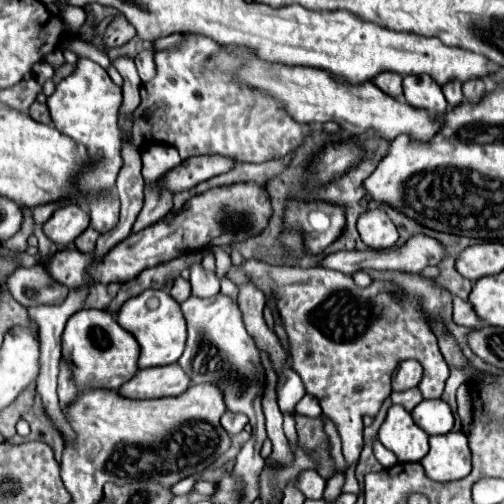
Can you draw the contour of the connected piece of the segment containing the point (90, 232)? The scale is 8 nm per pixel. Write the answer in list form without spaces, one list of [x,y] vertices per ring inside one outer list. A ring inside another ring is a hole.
[[[90,226],[86,232],[82,232],[78,238],[76,238],[76,248],[80,250],[80,252],[92,252],[94,248],[96,248],[96,240],[98,240],[98,232]]]

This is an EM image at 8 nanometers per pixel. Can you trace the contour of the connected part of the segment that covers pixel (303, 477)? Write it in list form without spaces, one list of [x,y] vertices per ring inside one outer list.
[[[304,470],[298,476],[298,488],[306,494],[306,498],[322,498],[326,480],[316,470]]]

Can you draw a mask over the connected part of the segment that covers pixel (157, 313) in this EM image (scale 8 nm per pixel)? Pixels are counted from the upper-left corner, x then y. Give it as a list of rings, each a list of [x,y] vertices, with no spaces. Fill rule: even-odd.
[[[146,290],[140,296],[126,300],[118,312],[118,322],[134,334],[142,352],[138,358],[140,368],[166,366],[178,362],[186,344],[186,320],[180,312],[180,304],[166,290]]]

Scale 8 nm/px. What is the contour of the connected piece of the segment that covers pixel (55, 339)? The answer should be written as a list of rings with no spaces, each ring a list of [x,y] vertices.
[[[76,288],[76,290],[70,290],[68,292],[68,298],[62,302],[62,304],[56,304],[56,306],[34,306],[34,308],[26,308],[28,310],[28,316],[38,324],[42,324],[40,328],[40,364],[42,364],[42,370],[40,370],[40,380],[38,380],[38,386],[36,386],[36,392],[40,394],[42,398],[42,404],[46,408],[46,414],[50,416],[52,424],[68,438],[72,440],[72,428],[68,426],[68,422],[64,420],[62,412],[60,412],[60,404],[58,404],[58,394],[56,394],[56,378],[58,378],[58,360],[60,360],[60,350],[62,350],[62,332],[64,332],[64,326],[68,322],[68,318],[78,312],[82,308],[82,302],[86,298],[86,290],[88,288]]]

